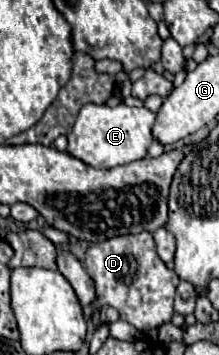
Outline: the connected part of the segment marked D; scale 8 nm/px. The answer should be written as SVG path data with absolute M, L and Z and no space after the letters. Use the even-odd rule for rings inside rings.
M149 232L141 234L127 234L127 236L117 236L105 242L91 244L85 254L85 268L89 276L95 282L97 288L97 300L95 306L83 308L85 316L91 318L97 306L107 304L117 308L123 320L133 324L139 332L147 332L151 328L159 328L165 322L171 322L173 318L173 296L175 288L179 284L179 276L169 270L163 260L155 252L155 240ZM129 290L137 290L141 296L141 304L137 308L129 306Z

